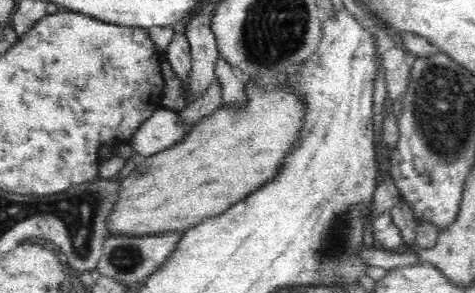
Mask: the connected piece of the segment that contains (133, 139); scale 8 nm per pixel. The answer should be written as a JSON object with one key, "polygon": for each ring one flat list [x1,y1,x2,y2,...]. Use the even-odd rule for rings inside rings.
{"polygon":[[161,103,153,115,137,127,127,143,139,157,149,157,181,141,189,129,179,122,176,111]]}

